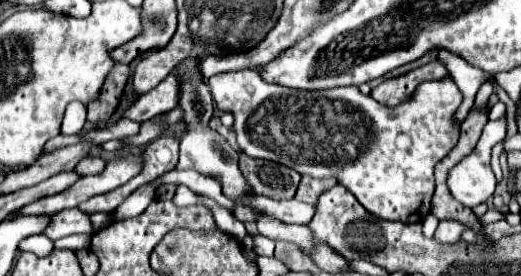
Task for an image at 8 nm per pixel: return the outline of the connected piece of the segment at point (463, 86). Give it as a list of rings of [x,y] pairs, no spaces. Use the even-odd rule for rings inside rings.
[[[444,48],[438,49],[437,58],[447,66],[449,74],[463,94],[463,104],[457,112],[457,120],[463,120],[467,116],[467,112],[471,110],[475,94],[477,94],[480,86],[493,75],[480,68],[469,67],[471,65],[465,60]]]

